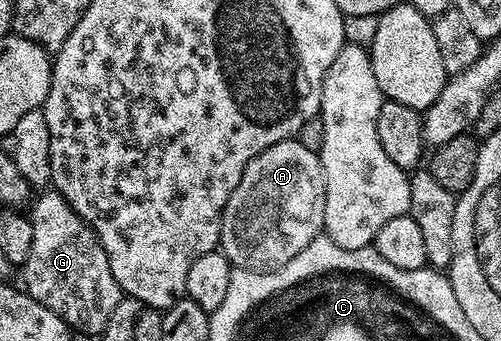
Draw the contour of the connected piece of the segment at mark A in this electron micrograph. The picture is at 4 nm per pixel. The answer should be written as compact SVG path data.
M300 139L284 140L275 146L271 146L267 150L263 150L263 154L256 156L243 170L243 178L239 178L239 186L235 186L235 190L231 194L231 198L227 202L227 206L221 215L221 243L220 251L224 252L229 263L234 268L252 268L255 272L264 272L275 268L285 267L285 261L290 255L291 247L289 243L292 240L296 242L308 242L314 236L320 235L325 227L325 175L323 174L323 166L321 165L320 155L316 151L313 152L305 144L300 144Z

